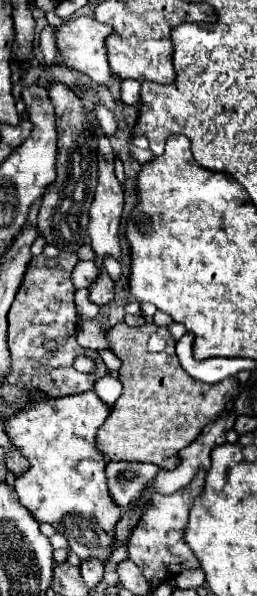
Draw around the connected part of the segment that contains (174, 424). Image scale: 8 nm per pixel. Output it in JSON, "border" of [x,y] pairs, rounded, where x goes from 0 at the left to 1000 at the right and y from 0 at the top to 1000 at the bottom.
{"border":[[[482,540],[451,544],[444,550],[428,550],[428,554],[412,557],[412,567],[420,567],[420,574],[428,574],[428,587],[475,604],[475,617],[459,621],[459,638],[475,641],[482,654],[475,654],[475,664],[459,668],[459,674],[436,681],[436,688],[428,688],[428,695],[420,695],[420,701],[412,701],[412,708],[381,718],[381,728],[374,728],[374,752],[381,752],[405,765],[420,765],[420,772],[591,775],[591,779],[623,782],[630,789],[669,789],[669,782],[693,779],[693,755],[724,752],[747,738],[763,738],[763,732],[786,725],[786,718],[794,718],[802,711],[817,711],[817,705],[833,705],[833,701],[872,688],[879,674],[926,661],[926,641],[918,641],[918,634],[903,634],[903,638],[864,638],[856,644],[778,644],[770,638],[747,638],[747,631],[732,631],[732,628],[708,621],[700,607],[693,607],[693,597],[685,597],[685,587],[677,587],[677,584],[685,584],[685,570],[669,570],[669,560],[646,564],[646,584],[638,584],[630,591],[584,591],[584,587],[576,587],[576,570],[584,570],[584,560],[599,560],[599,557],[638,560],[638,554],[623,554],[607,544],[568,544],[568,547],[545,547],[545,550],[506,550],[506,547],[482,544]]]}

